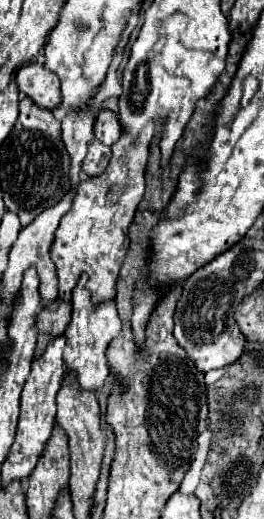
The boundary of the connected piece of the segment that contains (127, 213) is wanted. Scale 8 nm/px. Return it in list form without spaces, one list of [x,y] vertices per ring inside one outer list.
[[[143,127],[137,137],[137,143],[127,133],[111,147],[113,157],[105,173],[97,177],[87,177],[81,181],[77,189],[77,197],[73,201],[73,209],[61,219],[57,229],[57,237],[51,245],[51,259],[57,267],[59,277],[59,299],[71,301],[71,289],[77,285],[81,273],[89,275],[87,289],[91,291],[91,299],[95,305],[107,303],[115,299],[115,285],[119,279],[119,269],[127,255],[129,237],[127,229],[133,221],[137,205],[145,191],[145,167],[149,157],[149,145],[155,127]]]

